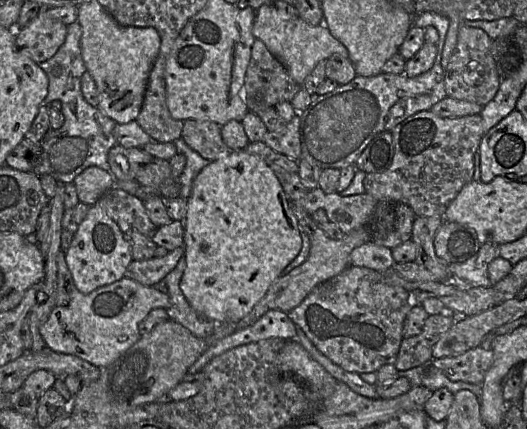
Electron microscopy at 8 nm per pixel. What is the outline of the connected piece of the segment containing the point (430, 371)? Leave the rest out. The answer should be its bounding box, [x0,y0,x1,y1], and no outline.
[399,364,481,401]

